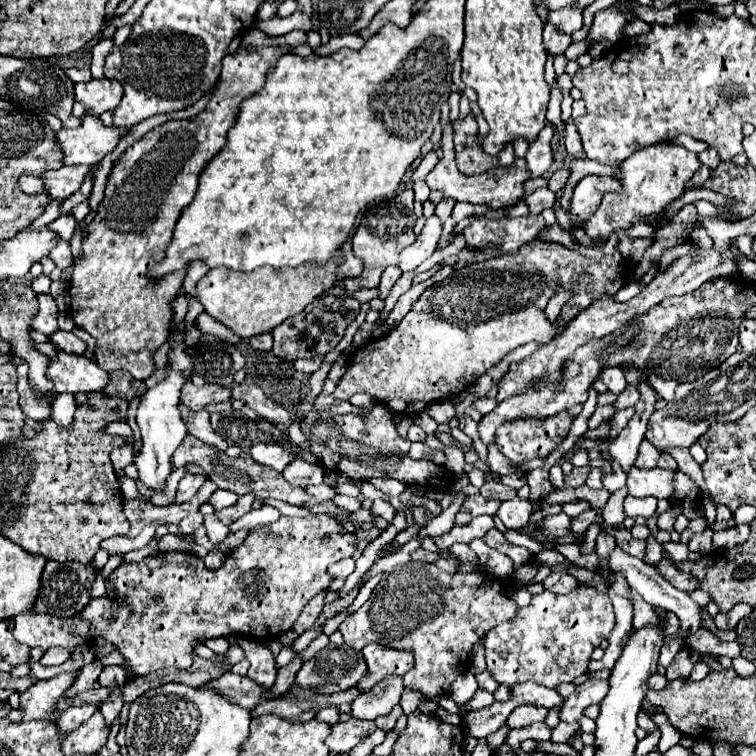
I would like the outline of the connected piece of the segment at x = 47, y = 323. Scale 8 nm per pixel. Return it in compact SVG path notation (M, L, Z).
M39 294L39 310L37 316L33 318L33 328L43 332L43 334L51 334L57 330L57 304L49 294Z

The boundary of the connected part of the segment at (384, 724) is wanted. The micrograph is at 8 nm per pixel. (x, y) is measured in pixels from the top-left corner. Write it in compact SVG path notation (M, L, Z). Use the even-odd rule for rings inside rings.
M396 705L389 714L378 717L375 720L375 723L378 728L388 732L395 727L395 724L401 715L403 715L403 711L399 705Z

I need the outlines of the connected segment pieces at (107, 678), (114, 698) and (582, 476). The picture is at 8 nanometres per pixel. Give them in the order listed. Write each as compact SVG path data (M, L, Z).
M107 666L99 676L101 686L123 686L127 682L127 674L121 666Z
M113 692L111 698L99 708L99 712L101 712L103 718L105 718L105 726L107 726L107 728L113 728L117 716L119 716L119 712L121 712L121 708L123 708L123 700L121 700L121 696L119 696L117 692Z
M588 465L580 468L574 467L571 474L564 477L565 483L572 488L583 485L587 478L586 474L588 474L590 470Z

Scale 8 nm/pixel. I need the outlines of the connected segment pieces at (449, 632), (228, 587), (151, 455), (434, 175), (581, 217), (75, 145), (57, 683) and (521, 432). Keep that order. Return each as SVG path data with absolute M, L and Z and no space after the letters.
M407 562L399 570L385 574L379 586L371 592L369 600L339 626L339 632L345 638L345 644L361 650L367 644L379 644L385 648L397 648L413 652L415 666L403 676L407 688L419 690L425 696L443 696L449 692L451 682L469 668L469 654L473 646L485 638L485 634L493 628L493 624L509 622L517 614L515 600L507 594L507 586L503 580L495 578L487 570L473 572L445 572L433 564L425 562Z
M281 516L275 524L251 530L249 536L245 538L245 542L239 548L235 548L231 554L227 554L227 560L225 560L225 564L219 570L207 570L203 560L197 558L195 554L189 554L189 552L157 552L157 554L147 556L147 558L143 558L139 562L123 562L107 578L107 582L115 590L115 596L105 594L101 598L91 598L91 602L85 606L85 610L73 617L63 618L54 614L29 614L29 612L27 614L19 614L19 616L13 618L13 622L15 622L13 636L15 636L17 642L21 642L21 644L25 644L29 648L39 646L41 650L49 650L53 646L59 646L59 648L65 648L69 652L75 652L75 648L81 646L83 642L87 644L87 642L93 642L95 638L105 638L105 640L113 642L113 646L121 652L121 656L125 660L123 668L133 670L137 676L149 674L149 672L155 672L155 670L161 670L161 668L189 668L193 664L193 658L191 658L193 656L193 646L195 646L193 642L197 642L199 638L217 638L217 636L227 636L227 634L235 634L237 632L237 634L249 636L253 640L265 640L265 638L273 638L279 632L291 630L291 626L295 624L295 620L301 614L303 606L331 584L331 578L327 576L327 566L331 562L339 562L343 558L353 556L355 548L357 548L357 536L351 534L351 532L345 532L343 526L339 522L335 522L335 520L331 520L331 518L325 518L325 516L311 516L311 518L287 518L287 516Z
M183 294L177 296L177 300L173 302L173 326L179 328L179 332L175 334L175 340L179 342L179 346L175 346L171 358L169 358L169 372L165 376L163 382L159 382L157 386L149 388L141 402L139 402L139 408L137 408L137 426L141 430L141 448L135 452L133 456L133 464L137 466L137 472L139 472L139 480L153 492L161 492L165 490L165 482L167 482L167 476L173 472L173 464L171 464L171 458L173 458L173 452L177 450L177 446L181 444L181 440L185 438L187 434L187 428L185 424L181 422L181 416L179 416L179 410L177 410L177 402L179 402L179 392L181 392L181 386L187 382L187 376L193 374L193 364L189 360L189 356L183 352L185 344L183 344L183 330L185 330L185 312L187 312L187 300Z
M451 124L443 130L441 150L443 150L443 158L435 164L435 168L425 178L425 182L431 190L439 190L439 192L443 192L445 198L453 198L457 202L489 204L495 210L501 208L501 206L507 206L507 204L515 204L517 200L523 198L523 182L529 180L529 174L527 174L527 168L525 168L525 158L517 158L511 168L491 168L489 172L483 172L483 174L477 174L477 176L461 176L461 172L457 172L455 156L453 156L453 130L451 130Z
M585 176L577 182L571 200L571 214L575 222L585 222L599 208L607 192L621 192L621 182L615 176Z
M83 116L81 128L59 130L57 146L63 152L63 164L87 164L93 166L111 154L125 132L121 128L105 128L99 118Z
M65 672L49 680L37 680L21 694L21 720L51 720L49 714L57 710L57 700L75 682L75 672Z
M573 406L569 410L563 410L555 416L549 416L549 418L543 418L543 420L535 420L535 418L525 418L525 420L515 420L513 424L503 424L499 430L497 430L497 446L501 450L501 454L505 458L509 458L513 464L523 464L527 460L533 460L533 458L543 458L545 454L551 454L565 438L567 438L567 432L573 424L573 418L581 412L581 406Z

